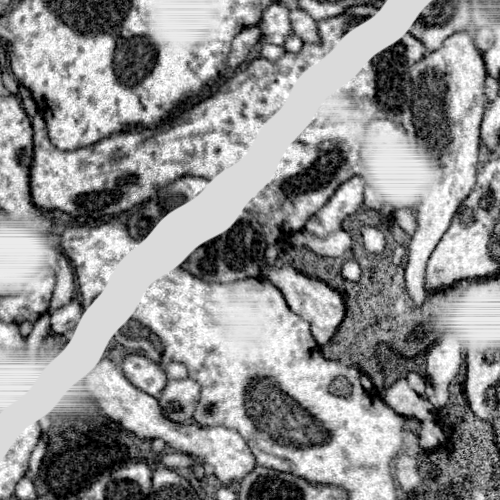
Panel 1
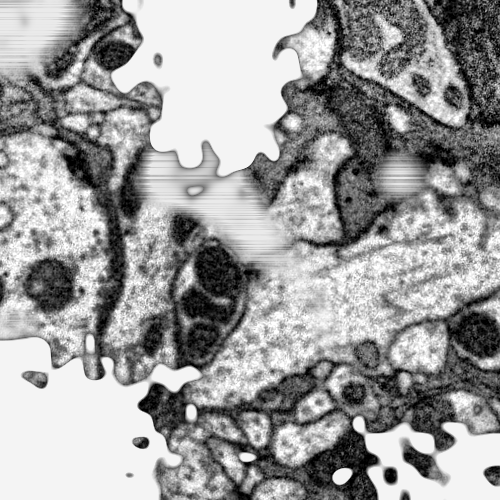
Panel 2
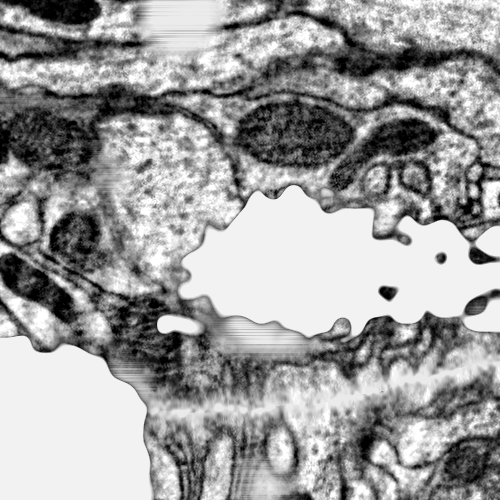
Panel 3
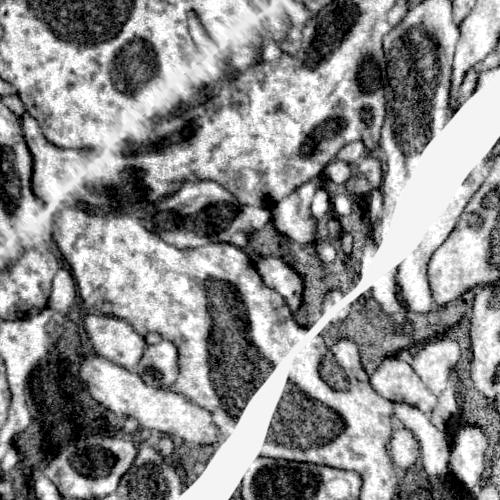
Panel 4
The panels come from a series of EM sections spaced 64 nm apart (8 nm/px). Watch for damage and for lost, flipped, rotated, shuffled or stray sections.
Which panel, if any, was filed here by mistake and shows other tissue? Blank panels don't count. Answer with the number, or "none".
3

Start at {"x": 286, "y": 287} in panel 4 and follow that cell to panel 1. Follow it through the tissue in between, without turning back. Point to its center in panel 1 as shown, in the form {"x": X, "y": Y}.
{"x": 325, "y": 309}

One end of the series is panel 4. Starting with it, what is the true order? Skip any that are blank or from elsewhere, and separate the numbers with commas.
4, 1, 2

